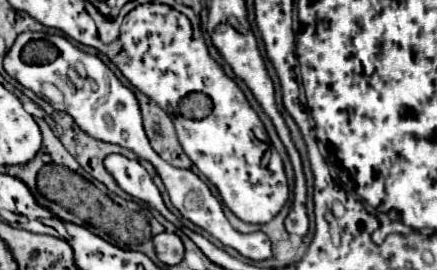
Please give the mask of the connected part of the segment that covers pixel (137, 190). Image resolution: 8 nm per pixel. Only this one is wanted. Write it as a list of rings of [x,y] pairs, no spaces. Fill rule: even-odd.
[[[108,155],[104,159],[104,167],[108,169],[108,173],[116,179],[116,183],[132,197],[138,197],[142,201],[146,201],[148,205],[152,205],[156,211],[160,211],[168,221],[172,221],[176,227],[180,225],[178,217],[174,213],[168,211],[168,207],[162,201],[162,195],[158,191],[158,187],[154,185],[150,173],[138,163],[132,161],[124,155]]]

